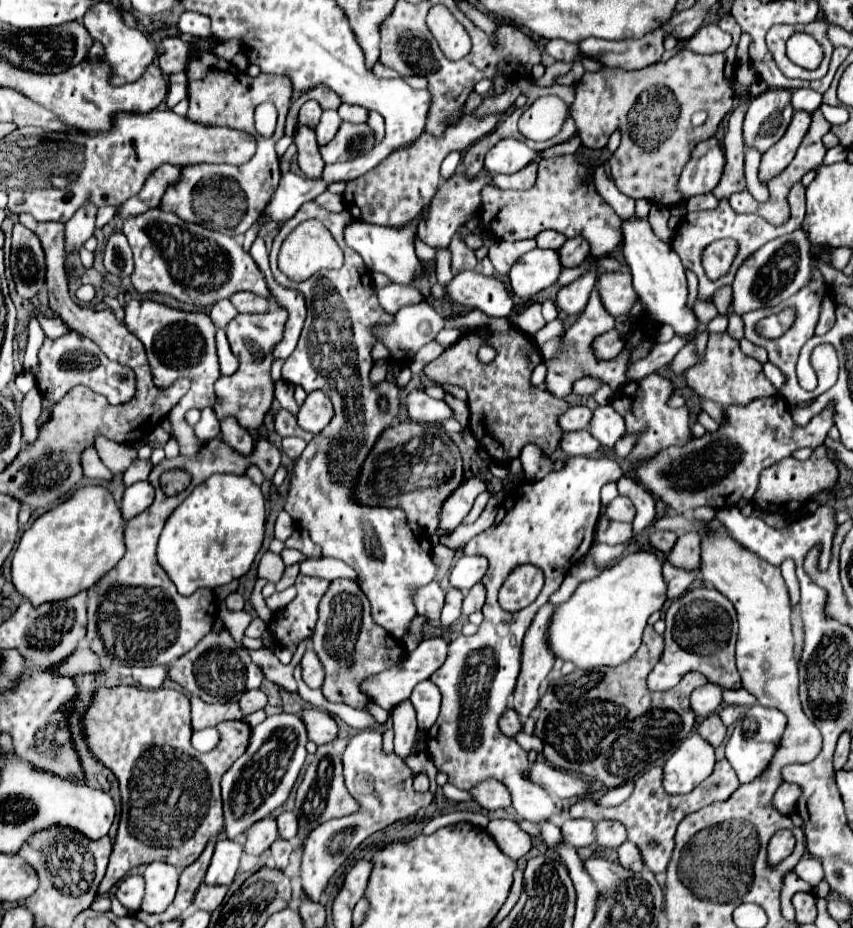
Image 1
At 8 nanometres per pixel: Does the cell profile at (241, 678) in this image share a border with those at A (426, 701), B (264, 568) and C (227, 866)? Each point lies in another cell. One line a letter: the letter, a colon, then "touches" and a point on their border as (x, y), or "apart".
A: apart
B: apart
C: apart

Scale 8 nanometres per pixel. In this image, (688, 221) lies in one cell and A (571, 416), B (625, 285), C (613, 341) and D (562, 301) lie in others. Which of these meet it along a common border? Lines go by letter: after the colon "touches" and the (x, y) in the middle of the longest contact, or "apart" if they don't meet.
A: apart
B: apart
C: apart
D: apart

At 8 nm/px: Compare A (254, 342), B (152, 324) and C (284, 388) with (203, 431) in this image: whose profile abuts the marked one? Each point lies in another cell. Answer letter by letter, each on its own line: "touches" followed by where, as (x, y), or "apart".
A: touches (215, 414)
B: touches (196, 436)
C: apart

